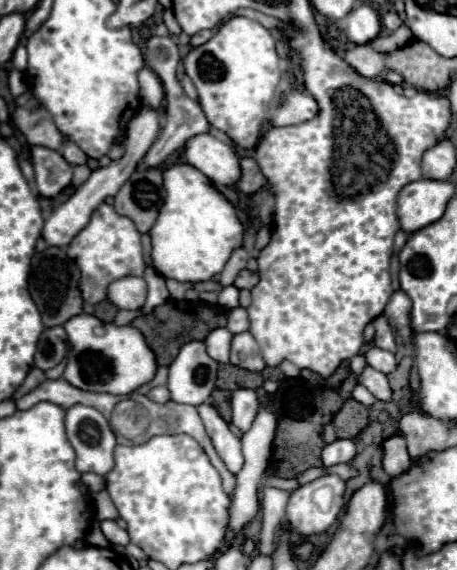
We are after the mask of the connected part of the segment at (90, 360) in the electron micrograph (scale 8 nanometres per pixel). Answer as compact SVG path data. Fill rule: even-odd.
M79 314L71 318L71 322L65 322L63 328L69 336L69 356L63 378L75 388L107 394L131 394L153 380L157 360L145 336L135 326L117 326L113 322L101 322L93 314Z

